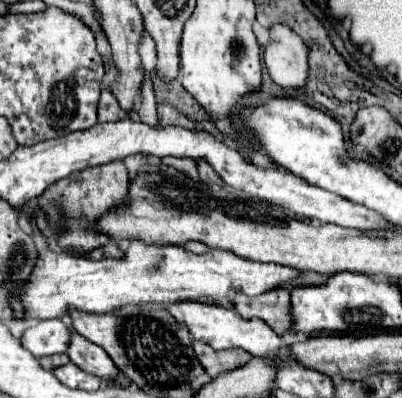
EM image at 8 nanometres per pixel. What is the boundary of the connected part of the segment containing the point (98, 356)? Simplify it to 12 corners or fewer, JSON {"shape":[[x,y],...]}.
{"shape":[[71,330],[67,354],[85,372],[115,380],[119,368],[103,348]]}

